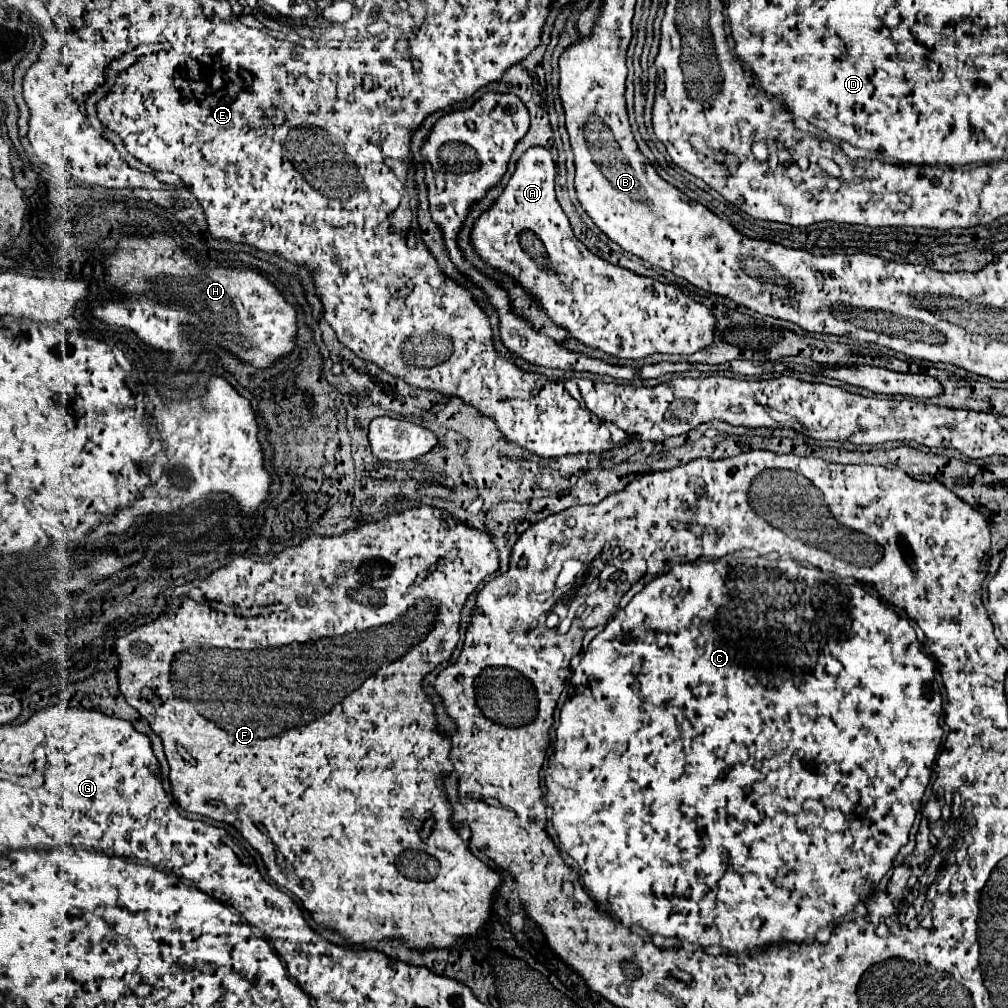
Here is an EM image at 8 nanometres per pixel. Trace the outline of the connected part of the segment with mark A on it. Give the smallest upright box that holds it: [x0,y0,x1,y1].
[471,148,715,358]

